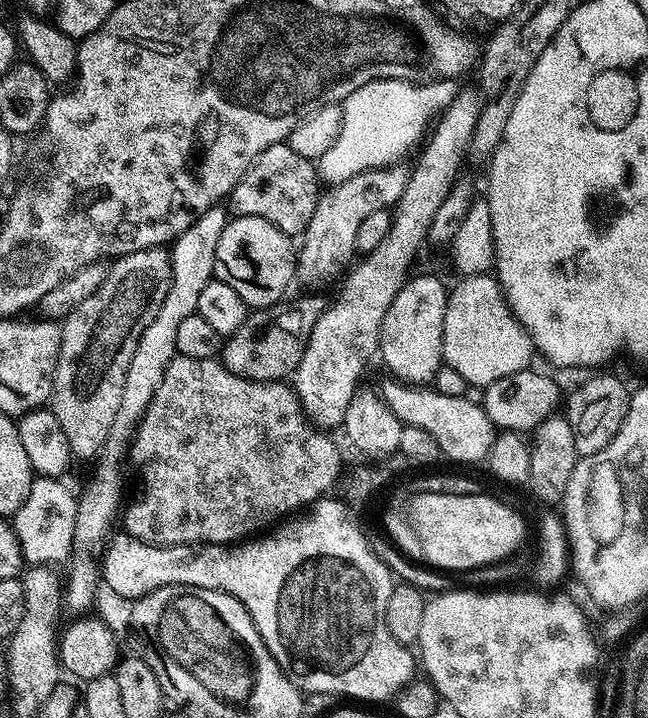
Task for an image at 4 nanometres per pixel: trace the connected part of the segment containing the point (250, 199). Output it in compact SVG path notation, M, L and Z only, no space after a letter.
M285 142L262 150L260 157L238 182L238 186L234 186L226 204L233 217L266 218L266 222L278 226L278 230L282 230L287 236L296 238L304 233L310 218L314 218L314 206L318 206L321 191L322 181L317 165L302 158L302 154L290 150Z

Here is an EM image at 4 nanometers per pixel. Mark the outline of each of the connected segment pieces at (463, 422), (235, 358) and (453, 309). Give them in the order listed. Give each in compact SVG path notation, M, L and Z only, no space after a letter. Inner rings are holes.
M388 378L382 387L382 395L401 424L426 430L434 442L438 442L441 457L449 456L460 464L476 464L479 460L481 463L498 435L496 425L490 422L483 407L477 401L475 404L468 400L467 395L449 398L446 394L438 394L431 386L409 386L395 378Z
M320 294L304 295L308 296L302 297L297 304L281 302L249 311L246 322L238 326L233 336L225 339L222 349L224 368L247 380L283 381L291 377L302 362L304 347L326 307L326 300Z
M483 274L475 276L464 276L457 279L456 285L451 285L448 293L448 305L446 306L446 318L444 319L444 363L454 366L454 370L458 370L458 374L462 374L462 378L466 378L466 382L469 386L487 386L490 382L498 382L498 378L506 378L506 374L518 374L522 369L529 367L533 362L534 349L532 347L532 340L528 336L528 331L518 323L514 318L514 314L510 310L510 306L504 301L504 290L500 287L498 281L496 281L495 275Z

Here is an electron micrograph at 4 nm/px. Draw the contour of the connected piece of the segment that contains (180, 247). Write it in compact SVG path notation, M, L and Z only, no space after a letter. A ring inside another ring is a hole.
M223 207L206 210L196 219L194 226L190 226L190 230L176 237L170 245L172 281L166 294L166 302L162 302L162 310L154 314L154 322L146 326L134 350L134 358L130 358L130 370L126 370L126 386L122 386L122 402L118 406L118 414L114 414L114 426L110 426L110 434L95 461L96 469L93 470L84 493L80 492L78 496L77 522L74 525L70 560L72 569L68 576L66 572L66 608L67 611L78 612L74 614L87 613L84 611L95 602L96 591L102 588L102 568L97 557L105 551L114 532L112 523L115 520L117 523L122 512L120 463L126 460L130 441L162 382L166 366L170 366L170 362L177 355L178 325L185 318L197 315L198 298L204 287L214 278L214 254L218 250L218 238L222 238L222 230L229 219L229 213ZM92 556L96 556L96 560Z

